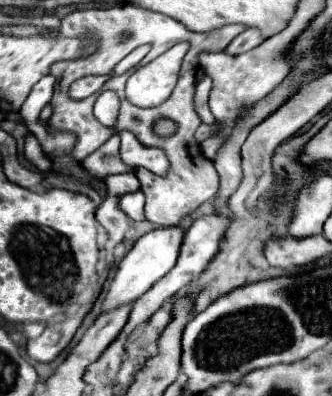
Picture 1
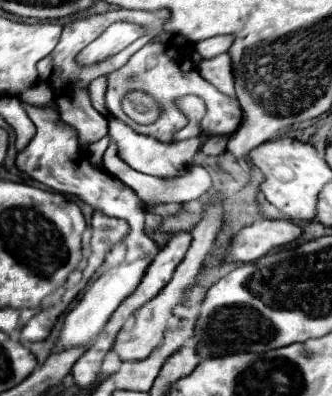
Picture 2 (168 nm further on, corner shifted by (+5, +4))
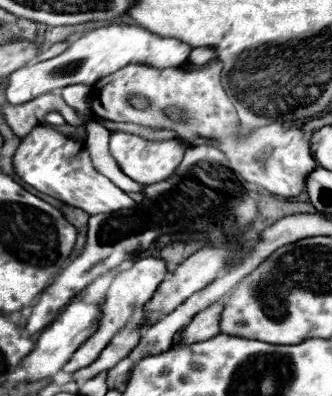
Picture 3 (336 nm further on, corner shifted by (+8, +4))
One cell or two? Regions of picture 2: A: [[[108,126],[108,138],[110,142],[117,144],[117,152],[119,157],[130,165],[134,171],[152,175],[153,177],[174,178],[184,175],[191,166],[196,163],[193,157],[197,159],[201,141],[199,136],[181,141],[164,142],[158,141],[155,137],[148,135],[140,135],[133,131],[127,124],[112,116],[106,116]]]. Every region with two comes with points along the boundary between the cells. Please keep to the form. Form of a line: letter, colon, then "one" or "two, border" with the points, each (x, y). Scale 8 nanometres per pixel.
A: one

